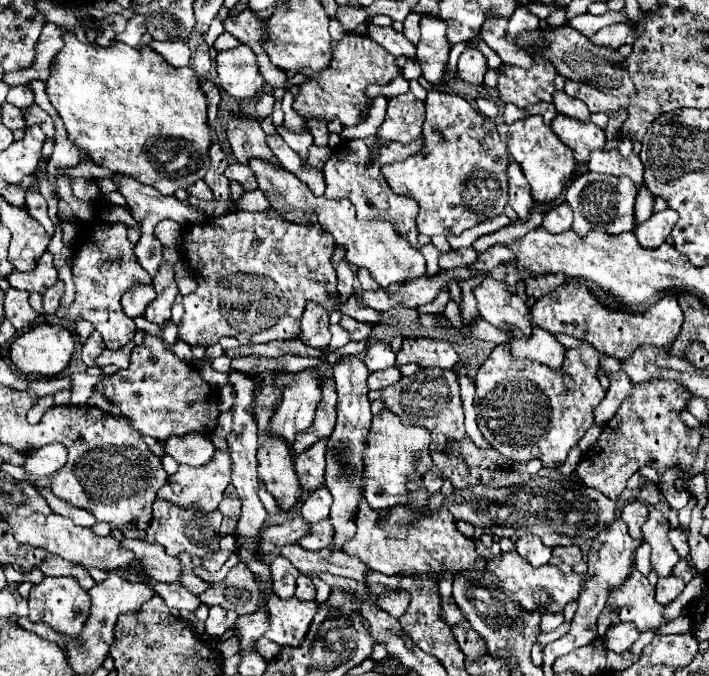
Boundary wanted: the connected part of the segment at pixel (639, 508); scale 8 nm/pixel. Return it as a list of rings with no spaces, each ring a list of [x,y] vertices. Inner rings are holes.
[[[632,500],[624,504],[624,508],[620,510],[620,518],[628,524],[630,536],[634,536],[636,540],[642,540],[642,524],[646,522],[646,516],[648,516],[648,506],[642,504],[642,500]]]

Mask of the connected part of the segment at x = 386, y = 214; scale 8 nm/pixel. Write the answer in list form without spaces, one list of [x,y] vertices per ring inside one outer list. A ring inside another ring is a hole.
[[[376,136],[364,138],[364,140],[350,140],[350,142],[342,142],[330,156],[330,160],[324,166],[324,180],[326,180],[326,198],[348,198],[358,212],[360,220],[386,220],[390,222],[398,234],[406,236],[416,248],[420,248],[418,244],[418,230],[416,230],[416,216],[419,213],[419,205],[414,198],[410,196],[398,196],[394,194],[384,176],[380,174],[380,164],[388,164],[388,162],[402,162],[408,156],[416,154],[422,148],[422,138],[412,142],[412,144],[388,144],[382,146],[378,152],[378,158],[372,160],[372,144],[376,142]]]

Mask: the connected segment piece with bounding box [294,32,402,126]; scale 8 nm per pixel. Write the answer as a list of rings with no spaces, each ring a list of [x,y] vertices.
[[[346,32],[332,52],[332,66],[326,72],[304,72],[308,80],[300,84],[300,92],[294,98],[294,110],[304,120],[332,122],[338,118],[342,126],[354,126],[360,122],[362,112],[372,106],[372,100],[368,100],[364,90],[370,84],[388,84],[402,74],[402,68],[396,64],[396,58],[370,36],[360,36],[356,32]]]

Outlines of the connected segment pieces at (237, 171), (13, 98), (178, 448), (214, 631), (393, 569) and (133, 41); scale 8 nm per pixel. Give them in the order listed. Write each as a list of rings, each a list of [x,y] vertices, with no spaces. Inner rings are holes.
[[[230,164],[228,168],[226,168],[226,178],[230,180],[230,182],[238,182],[244,190],[256,190],[256,178],[254,178],[254,172],[248,168],[248,166],[244,166],[244,164]]]
[[[12,86],[6,100],[16,108],[28,108],[30,104],[34,104],[34,94],[28,86]]]
[[[192,432],[184,436],[170,436],[164,442],[166,454],[170,454],[174,460],[180,464],[188,466],[202,466],[212,460],[214,456],[214,446],[206,434]]]
[[[210,606],[210,616],[206,618],[206,634],[212,638],[220,638],[226,630],[230,630],[236,622],[238,614],[234,610],[226,610],[222,606]]]
[[[410,484],[410,500],[402,504],[412,514],[418,514],[420,518],[404,524],[394,522],[388,524],[390,512],[388,510],[372,510],[366,500],[362,498],[356,512],[356,534],[344,544],[344,552],[350,556],[360,558],[370,570],[382,572],[382,574],[424,574],[430,572],[438,580],[438,572],[448,570],[452,574],[458,574],[464,568],[484,568],[486,560],[476,552],[476,546],[470,538],[462,536],[456,528],[454,516],[448,512],[448,508],[440,506],[438,512],[432,512],[428,506],[430,492],[424,488],[418,488],[418,484]]]
[[[136,15],[129,20],[126,30],[116,36],[116,42],[124,42],[124,44],[128,44],[132,48],[140,48],[144,44],[142,42],[142,36],[144,34],[146,34],[145,20],[142,19],[141,15]]]

